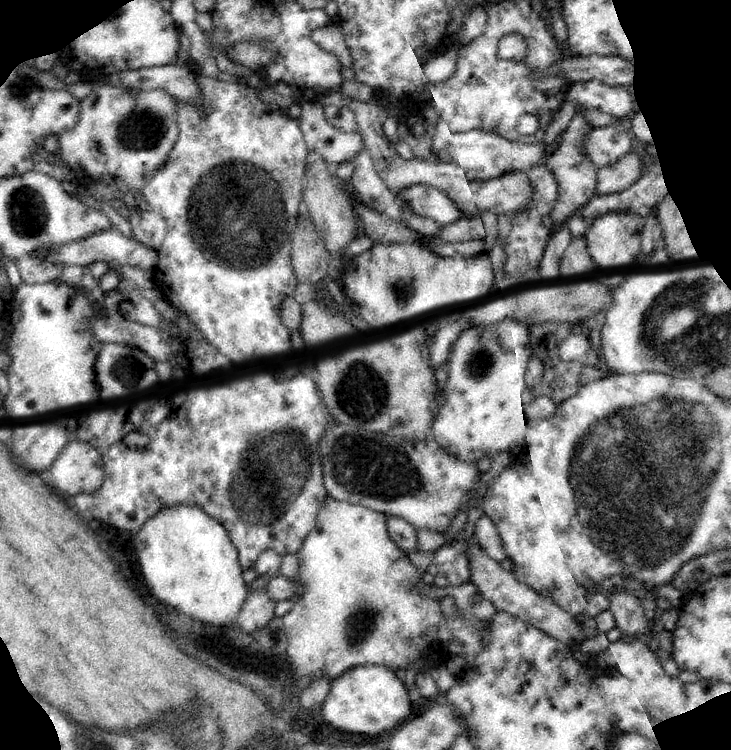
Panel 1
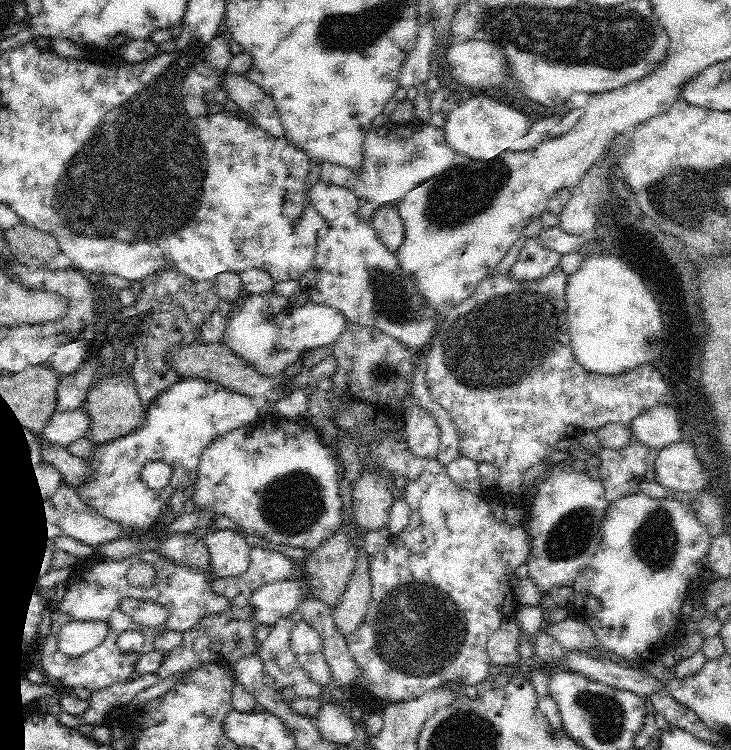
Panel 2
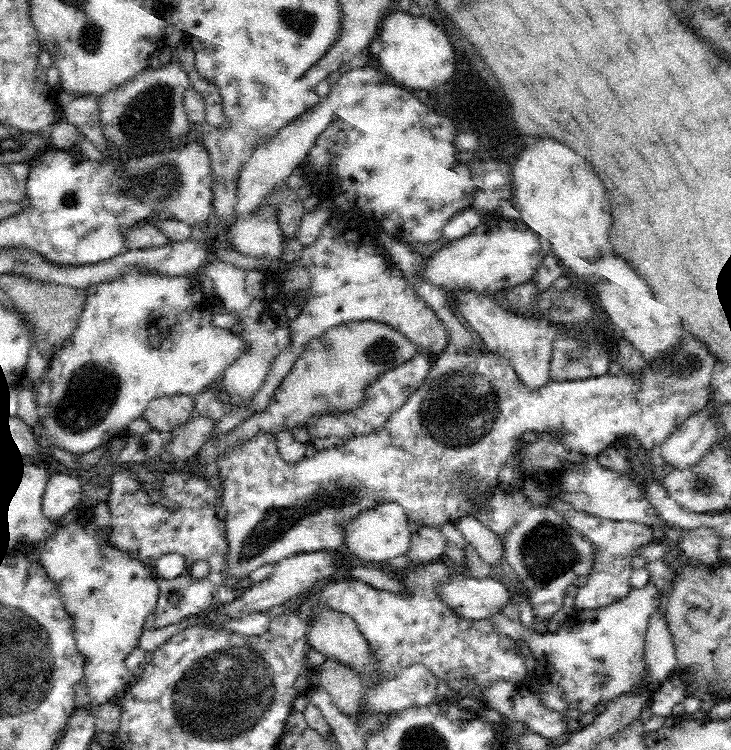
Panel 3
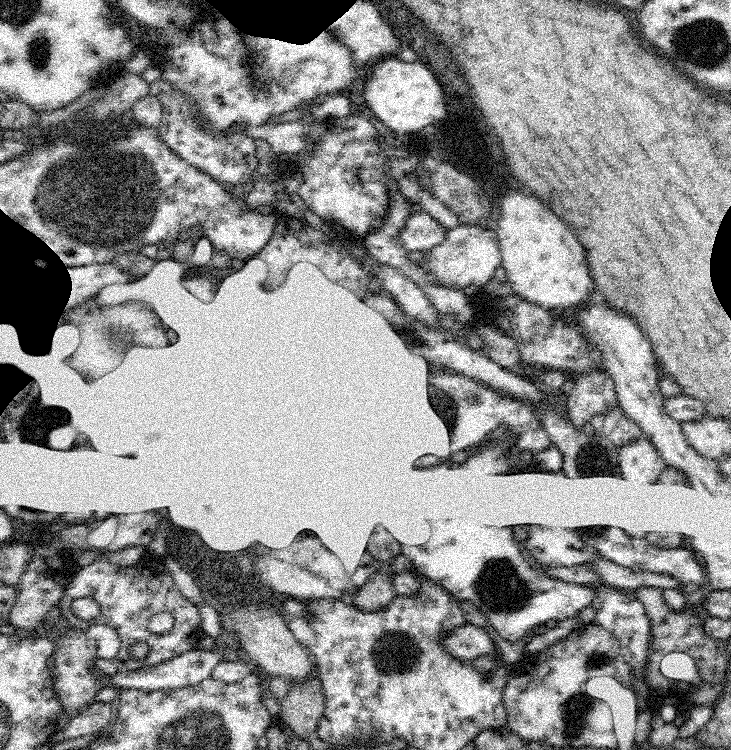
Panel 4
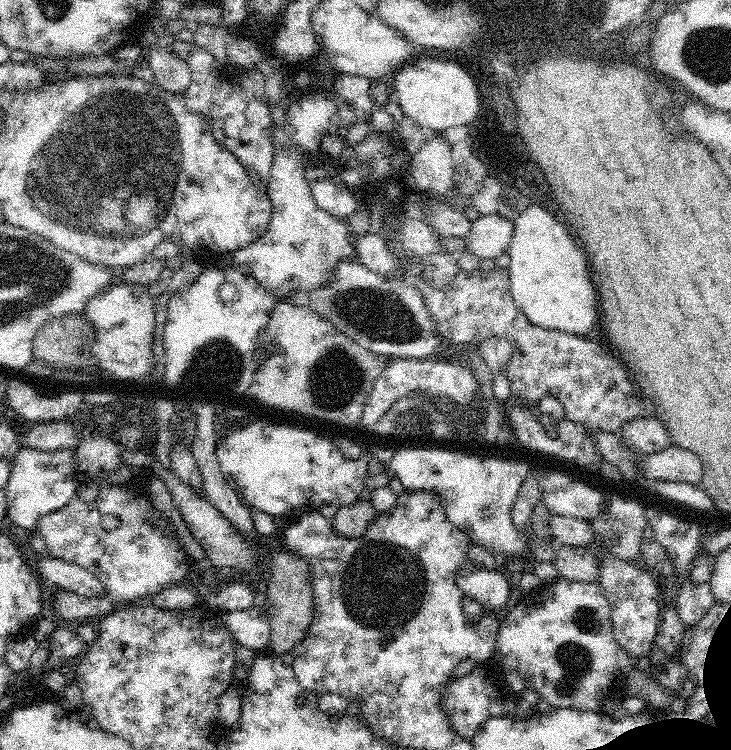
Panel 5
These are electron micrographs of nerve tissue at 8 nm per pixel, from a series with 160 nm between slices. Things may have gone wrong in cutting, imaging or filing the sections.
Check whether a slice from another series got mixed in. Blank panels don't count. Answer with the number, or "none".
none

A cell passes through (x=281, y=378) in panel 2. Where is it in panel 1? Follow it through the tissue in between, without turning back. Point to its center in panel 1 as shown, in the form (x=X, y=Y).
(x=553, y=297)

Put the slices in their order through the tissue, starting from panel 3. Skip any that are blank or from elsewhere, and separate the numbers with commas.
3, 4, 5, 1, 2

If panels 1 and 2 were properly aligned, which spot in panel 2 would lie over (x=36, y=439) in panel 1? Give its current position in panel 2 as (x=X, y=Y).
(x=699, y=470)

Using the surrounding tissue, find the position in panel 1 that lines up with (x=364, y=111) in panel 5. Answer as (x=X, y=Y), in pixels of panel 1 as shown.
(x=441, y=661)

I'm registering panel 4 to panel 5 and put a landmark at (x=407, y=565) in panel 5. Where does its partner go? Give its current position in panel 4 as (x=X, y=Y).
(x=417, y=637)

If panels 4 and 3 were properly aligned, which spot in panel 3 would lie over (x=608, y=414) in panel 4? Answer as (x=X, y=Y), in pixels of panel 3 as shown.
(x=647, y=416)

